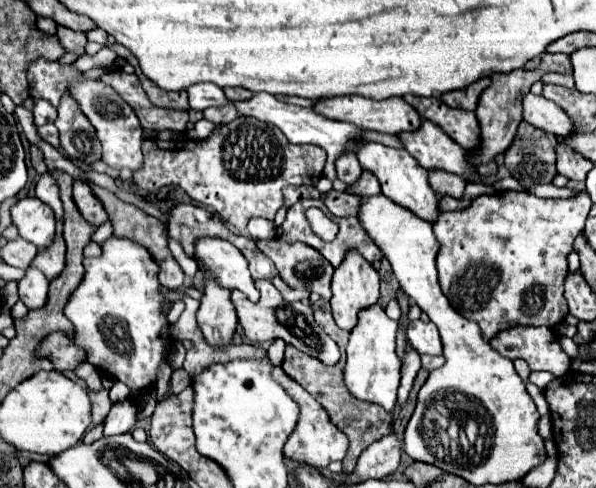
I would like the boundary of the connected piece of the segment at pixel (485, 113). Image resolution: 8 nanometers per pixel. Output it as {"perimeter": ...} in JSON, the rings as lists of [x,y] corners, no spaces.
{"perimeter":[[[543,53],[541,65],[533,71],[515,69],[511,73],[495,73],[491,77],[491,85],[481,93],[477,109],[475,109],[475,115],[477,115],[479,127],[481,127],[481,141],[479,141],[479,147],[475,151],[467,151],[467,161],[471,165],[477,167],[477,165],[483,165],[483,163],[489,163],[489,161],[495,159],[495,155],[507,151],[507,147],[511,145],[511,141],[515,137],[515,131],[521,123],[521,97],[523,97],[523,93],[527,93],[529,87],[549,71],[571,75],[573,73],[571,57],[565,55],[565,53]]]}

